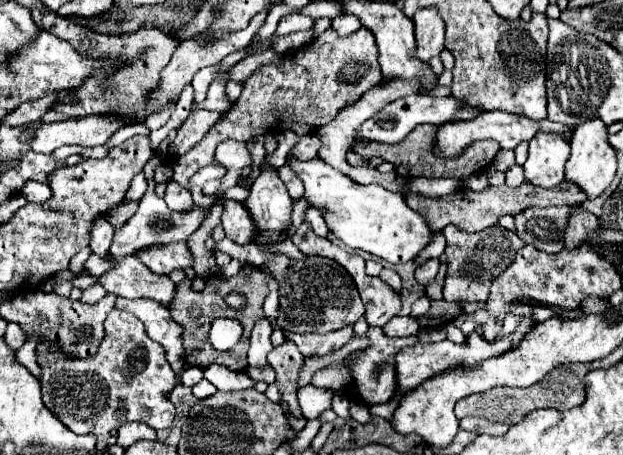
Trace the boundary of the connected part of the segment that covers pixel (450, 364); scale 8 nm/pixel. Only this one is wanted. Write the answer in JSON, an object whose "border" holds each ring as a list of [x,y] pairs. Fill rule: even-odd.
{"border":[[[517,303],[517,307],[521,307],[521,313],[525,315],[517,333],[511,335],[509,339],[503,339],[503,341],[485,341],[477,331],[473,331],[465,343],[453,343],[449,339],[445,341],[437,341],[437,343],[417,343],[413,347],[405,347],[399,351],[399,355],[395,357],[395,363],[397,363],[397,379],[399,379],[399,393],[407,393],[411,389],[415,389],[417,385],[421,385],[423,381],[439,375],[439,373],[445,373],[449,369],[459,369],[459,367],[467,367],[467,369],[475,369],[479,367],[483,361],[491,359],[491,357],[499,357],[503,353],[507,353],[507,349],[513,349],[515,345],[519,345],[519,341],[531,333],[531,327],[535,325],[533,321],[533,305],[531,303]]]}

